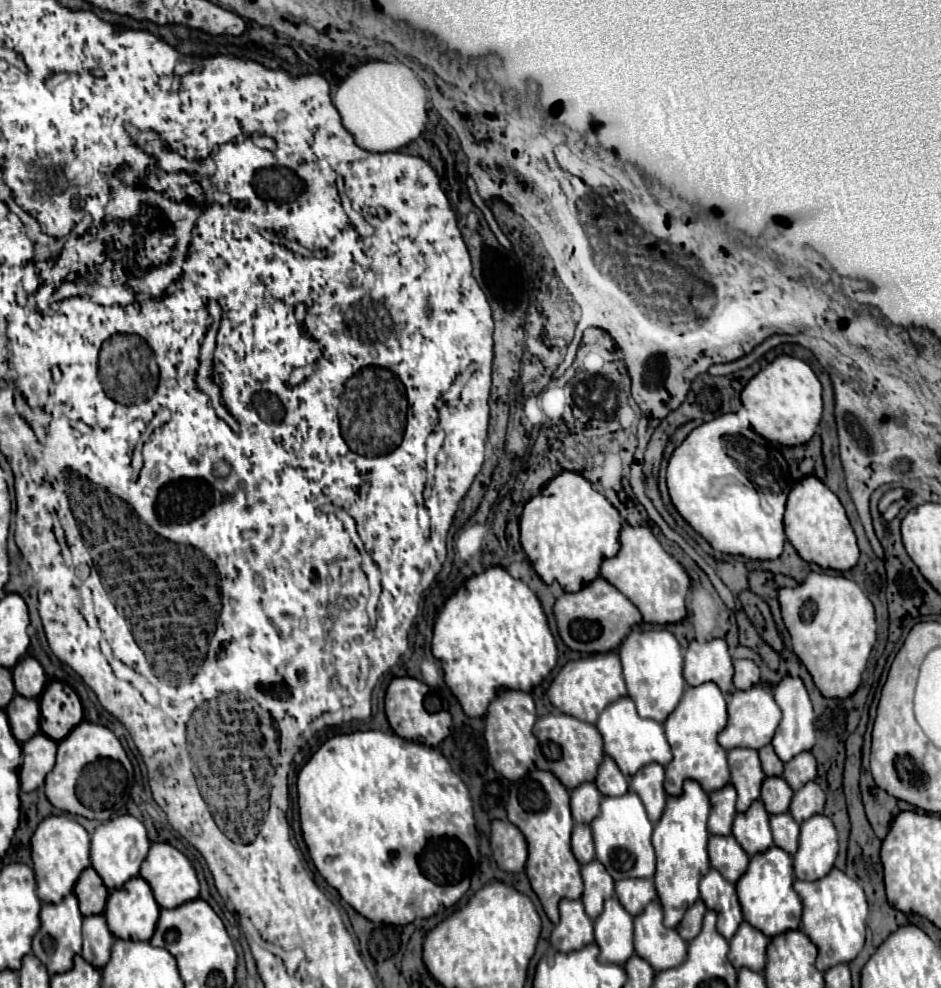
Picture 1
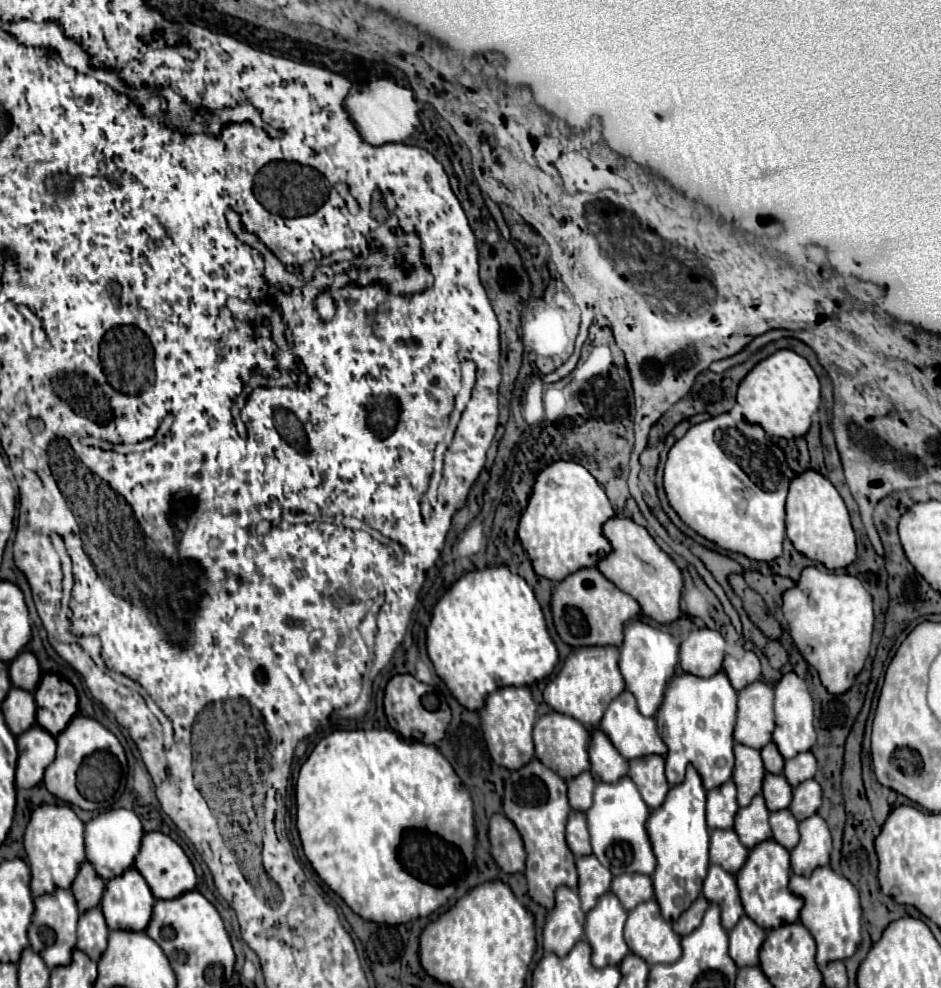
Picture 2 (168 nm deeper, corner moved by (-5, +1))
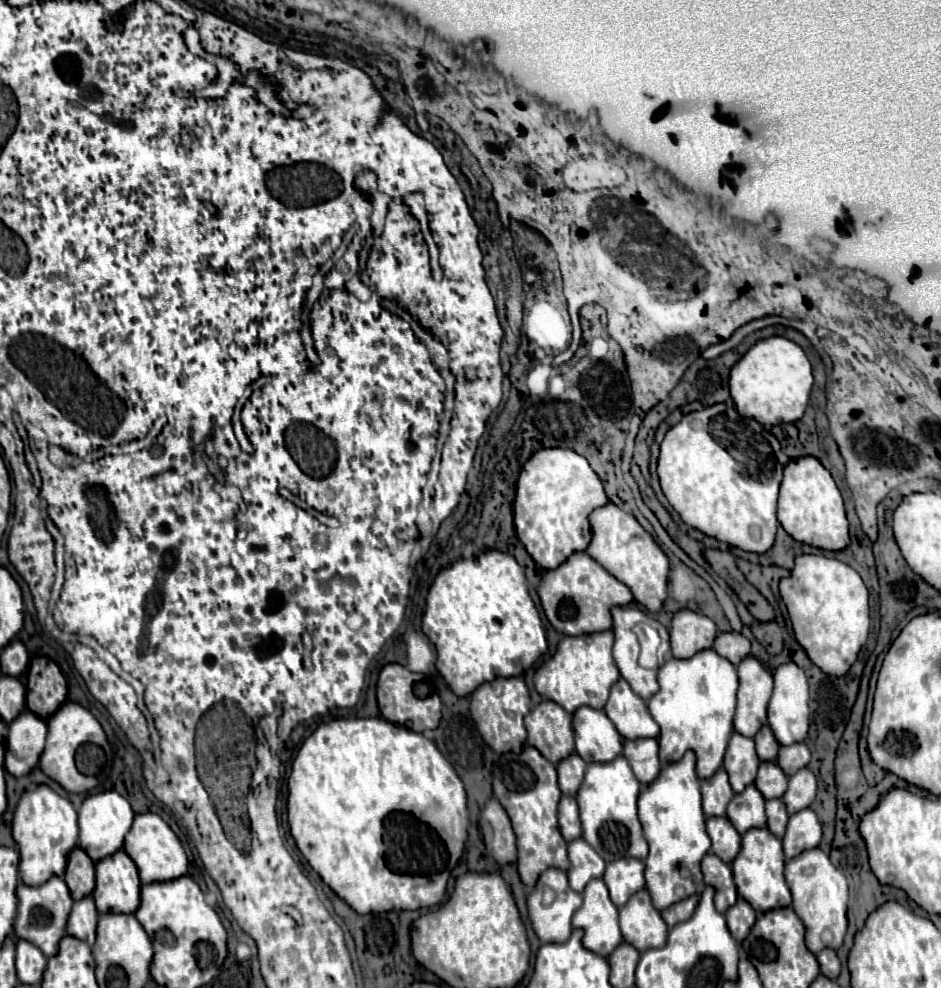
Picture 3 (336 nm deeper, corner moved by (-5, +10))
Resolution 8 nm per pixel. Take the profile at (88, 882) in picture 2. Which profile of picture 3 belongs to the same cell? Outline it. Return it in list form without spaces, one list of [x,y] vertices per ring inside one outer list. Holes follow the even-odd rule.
[[[73,848],[67,858],[67,872],[63,876],[73,900],[89,896],[95,888],[95,862],[81,850]]]

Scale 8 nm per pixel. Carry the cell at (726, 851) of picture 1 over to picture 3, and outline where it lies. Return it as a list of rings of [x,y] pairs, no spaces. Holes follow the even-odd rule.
[[[725,816],[707,818],[707,834],[713,842],[713,854],[719,856],[723,862],[731,864],[741,850],[741,836],[739,832],[735,832],[733,824]]]

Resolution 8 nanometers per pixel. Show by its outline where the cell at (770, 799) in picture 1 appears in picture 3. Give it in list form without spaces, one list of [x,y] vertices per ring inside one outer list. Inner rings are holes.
[[[761,762],[755,778],[755,786],[763,792],[763,798],[781,798],[787,790],[787,776],[775,762]]]

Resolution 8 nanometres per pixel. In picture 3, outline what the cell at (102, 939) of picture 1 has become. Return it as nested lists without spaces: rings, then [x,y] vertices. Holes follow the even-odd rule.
[[[85,896],[83,900],[73,902],[69,918],[67,918],[67,934],[93,946],[95,930],[97,930],[97,918],[99,918],[99,912],[97,912],[91,896]]]

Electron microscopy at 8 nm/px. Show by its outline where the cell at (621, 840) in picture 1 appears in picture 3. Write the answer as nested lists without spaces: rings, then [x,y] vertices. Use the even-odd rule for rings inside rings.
[[[619,754],[615,760],[607,764],[589,764],[587,776],[583,780],[583,788],[577,792],[579,812],[581,812],[581,828],[583,840],[603,856],[603,860],[613,862],[625,856],[633,856],[639,860],[647,858],[647,840],[643,836],[639,818],[637,818],[637,796],[641,784],[635,778],[627,758]]]

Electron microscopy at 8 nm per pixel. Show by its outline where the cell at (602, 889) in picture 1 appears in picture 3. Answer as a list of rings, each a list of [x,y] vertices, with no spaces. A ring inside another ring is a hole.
[[[571,840],[567,844],[567,854],[569,854],[569,884],[575,892],[583,892],[583,888],[587,886],[589,880],[593,878],[601,878],[605,872],[605,862],[603,858],[583,840]]]

